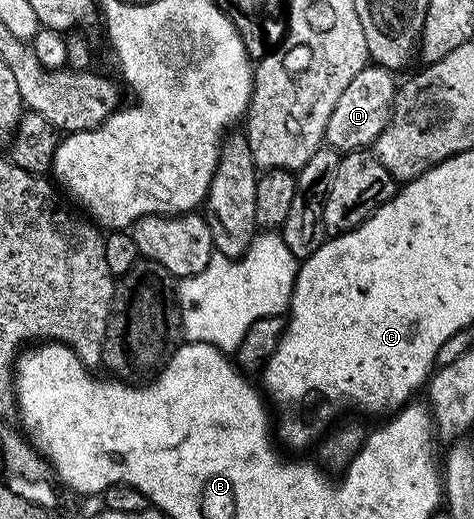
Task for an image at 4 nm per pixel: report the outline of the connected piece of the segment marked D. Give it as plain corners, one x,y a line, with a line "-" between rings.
367,64
366,68
344,87
344,95
336,99
336,108
328,119
325,144
335,149
339,155
366,151
378,140
384,127
390,122
390,110
394,107
396,96
395,74
380,65

